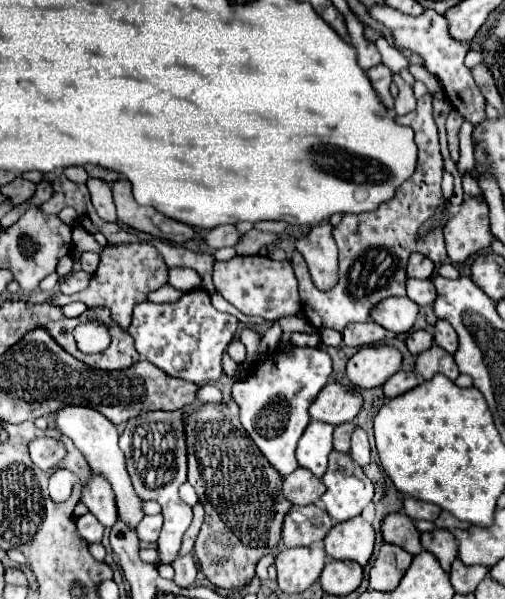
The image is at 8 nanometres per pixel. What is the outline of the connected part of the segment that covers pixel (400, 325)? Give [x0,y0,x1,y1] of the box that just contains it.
[369,297,419,333]

